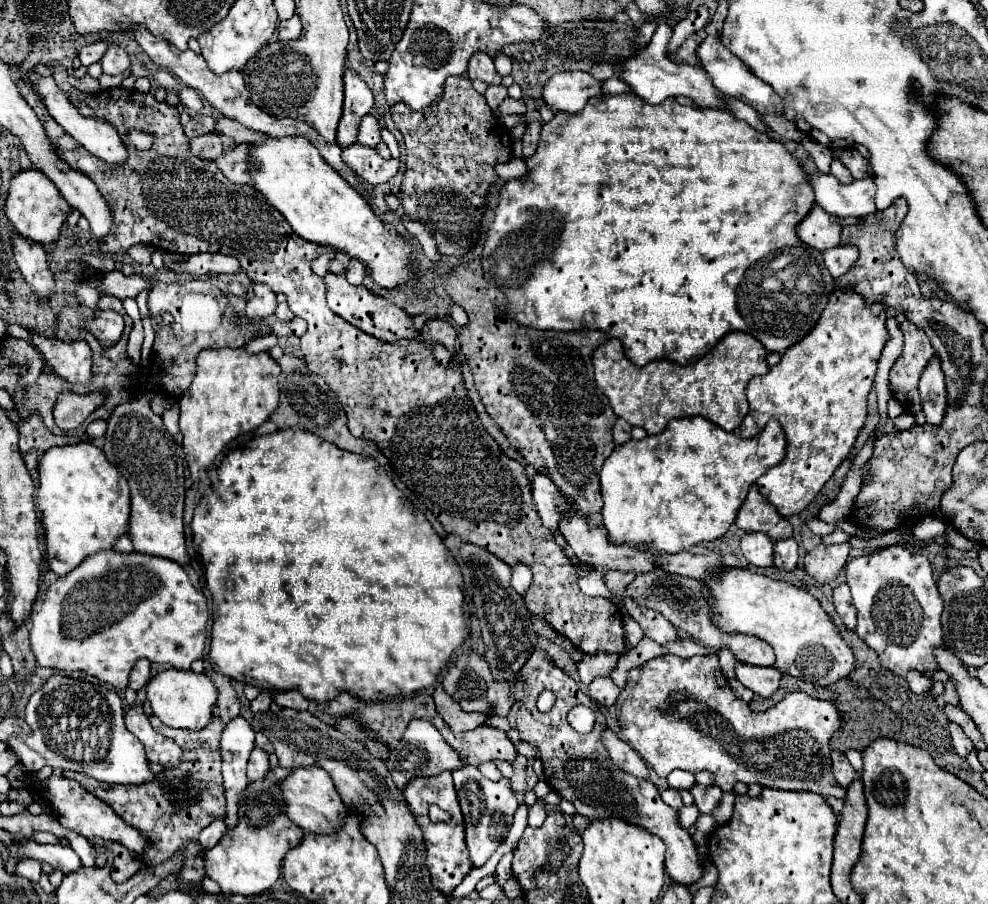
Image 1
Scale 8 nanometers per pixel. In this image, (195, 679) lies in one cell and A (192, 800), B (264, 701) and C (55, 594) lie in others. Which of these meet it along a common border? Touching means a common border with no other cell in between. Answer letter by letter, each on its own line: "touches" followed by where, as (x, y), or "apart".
A: touches (181, 727)
B: apart
C: touches (178, 669)

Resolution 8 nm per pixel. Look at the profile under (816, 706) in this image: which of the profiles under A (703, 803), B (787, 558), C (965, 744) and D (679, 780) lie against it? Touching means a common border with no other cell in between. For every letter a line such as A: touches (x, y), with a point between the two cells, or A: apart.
A: touches (718, 787)
B: apart
C: apart
D: touches (680, 769)

